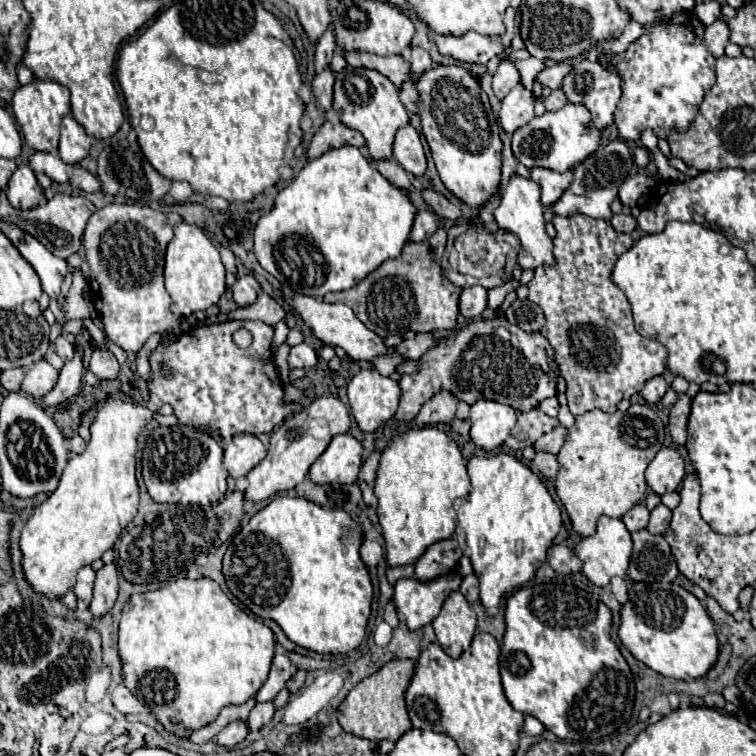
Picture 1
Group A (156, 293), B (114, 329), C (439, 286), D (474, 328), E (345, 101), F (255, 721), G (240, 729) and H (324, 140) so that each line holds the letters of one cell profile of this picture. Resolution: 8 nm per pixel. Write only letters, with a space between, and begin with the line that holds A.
A B
C
D
E
F
G
H

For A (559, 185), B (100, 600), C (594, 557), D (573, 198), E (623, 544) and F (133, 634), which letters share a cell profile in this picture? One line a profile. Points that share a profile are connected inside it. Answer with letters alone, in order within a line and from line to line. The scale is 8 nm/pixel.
A
B
C E
D
F

